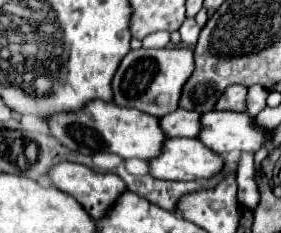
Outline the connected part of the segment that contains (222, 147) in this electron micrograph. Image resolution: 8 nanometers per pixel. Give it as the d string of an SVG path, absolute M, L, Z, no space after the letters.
M205 112L201 114L199 118L201 122L201 130L199 130L199 136L197 140L207 146L209 150L213 150L215 154L227 154L227 152L233 152L233 150L239 150L239 152L257 152L261 146L263 146L263 128L255 126L253 118L249 118L245 112Z

